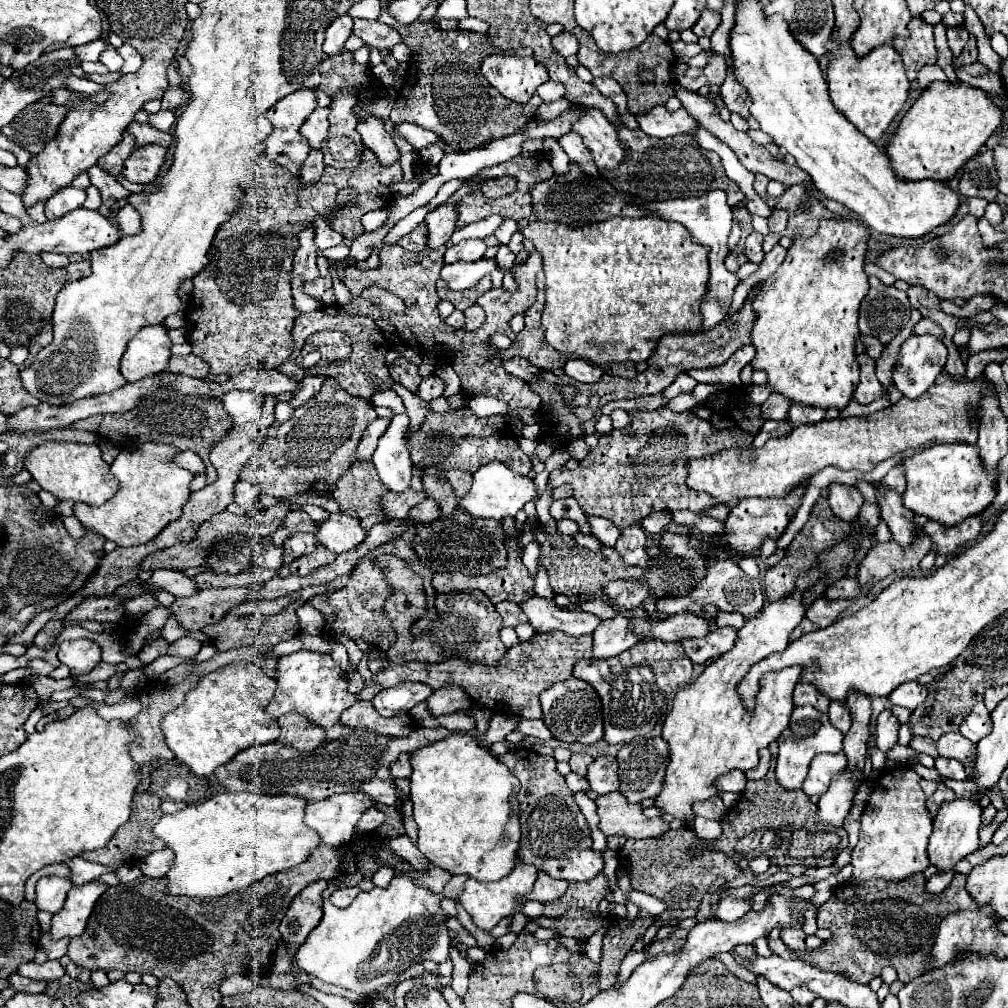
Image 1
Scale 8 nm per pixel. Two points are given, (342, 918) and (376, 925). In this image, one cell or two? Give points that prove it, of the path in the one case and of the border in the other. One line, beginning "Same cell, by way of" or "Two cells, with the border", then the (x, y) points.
Same cell, by way of (359, 923)

